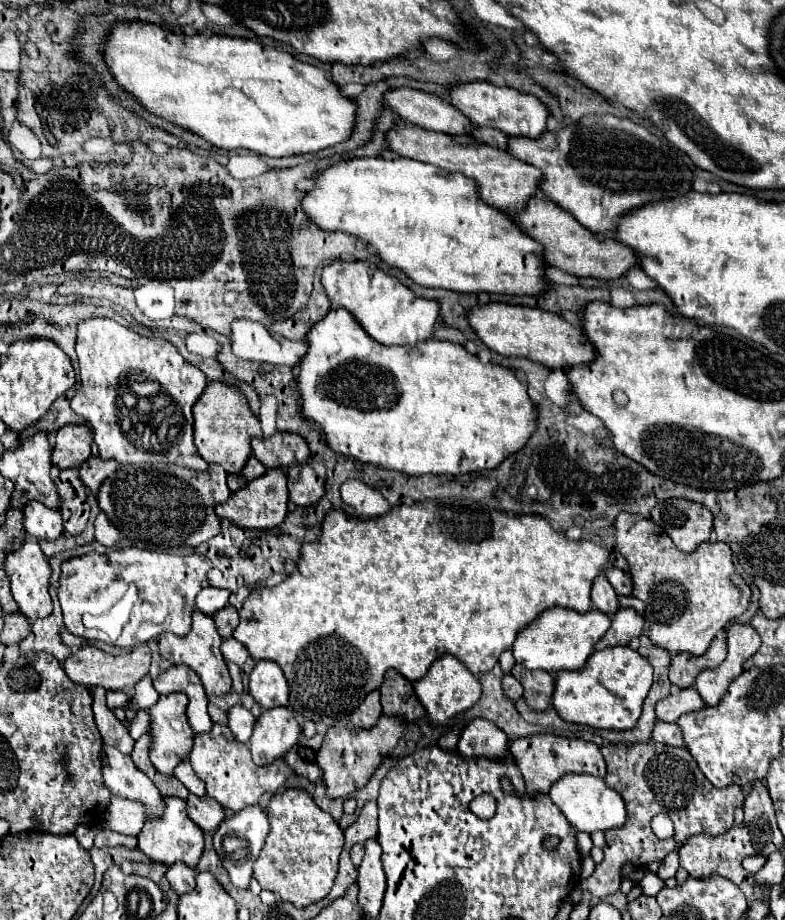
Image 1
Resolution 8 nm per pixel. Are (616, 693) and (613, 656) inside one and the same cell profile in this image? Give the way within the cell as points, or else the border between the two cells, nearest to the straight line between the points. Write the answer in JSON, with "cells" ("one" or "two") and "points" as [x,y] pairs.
{"cells":"one","points":[[605,675]]}

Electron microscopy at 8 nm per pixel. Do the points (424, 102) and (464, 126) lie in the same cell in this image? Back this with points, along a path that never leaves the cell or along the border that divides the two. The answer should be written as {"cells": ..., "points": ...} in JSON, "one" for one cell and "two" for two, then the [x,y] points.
{"cells":"one","points":[[446,112]]}

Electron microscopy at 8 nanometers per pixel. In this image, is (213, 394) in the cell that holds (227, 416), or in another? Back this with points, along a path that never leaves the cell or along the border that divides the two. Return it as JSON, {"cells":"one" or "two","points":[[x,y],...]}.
{"cells":"one","points":[[217,405]]}

